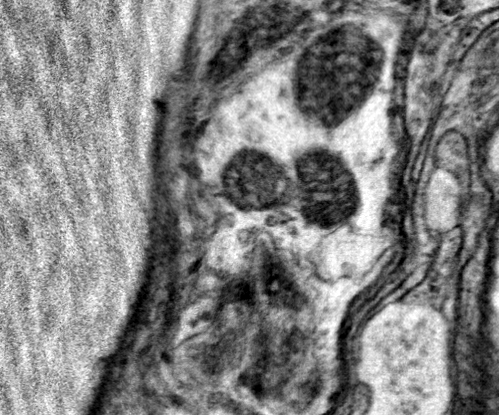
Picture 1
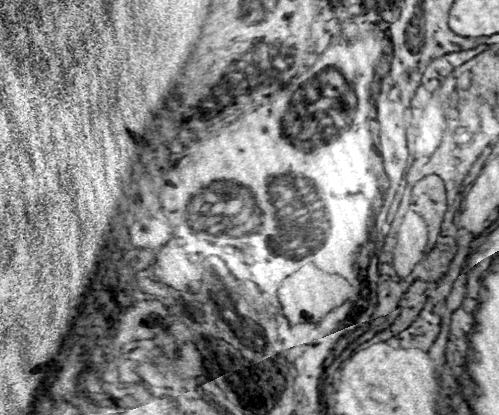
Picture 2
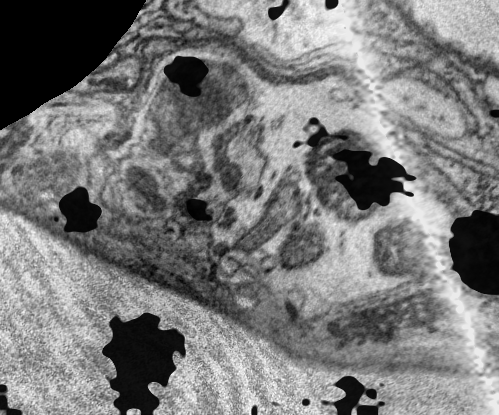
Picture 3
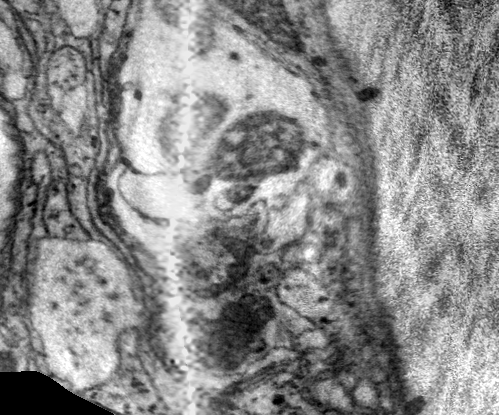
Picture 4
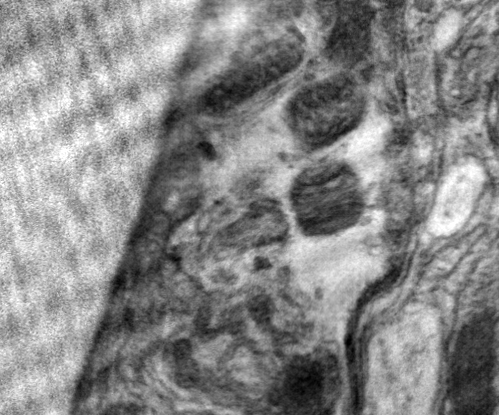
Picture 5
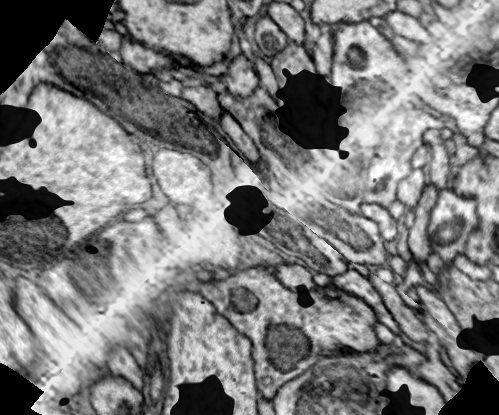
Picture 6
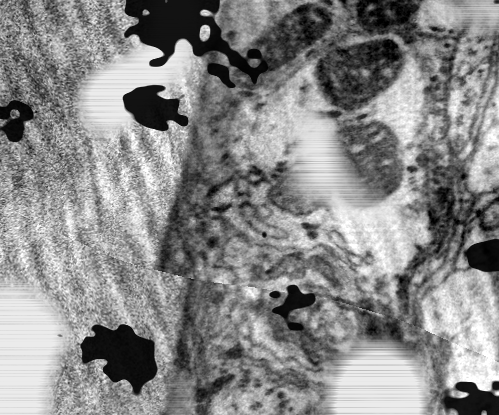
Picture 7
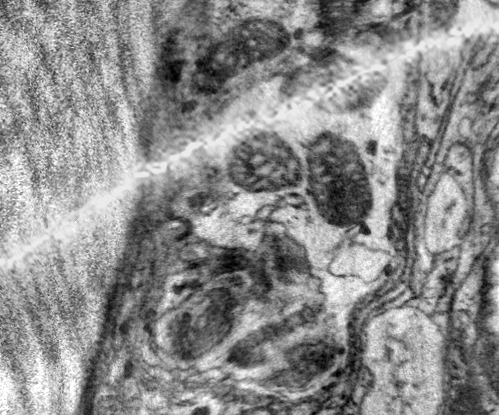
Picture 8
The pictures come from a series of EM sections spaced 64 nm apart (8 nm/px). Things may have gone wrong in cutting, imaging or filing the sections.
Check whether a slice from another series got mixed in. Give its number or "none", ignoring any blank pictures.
6

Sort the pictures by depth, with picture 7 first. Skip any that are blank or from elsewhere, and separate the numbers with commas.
7, 5, 3, 8, 1, 2, 4

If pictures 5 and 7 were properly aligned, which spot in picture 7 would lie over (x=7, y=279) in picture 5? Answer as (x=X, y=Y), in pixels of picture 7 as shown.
(x=84, y=263)

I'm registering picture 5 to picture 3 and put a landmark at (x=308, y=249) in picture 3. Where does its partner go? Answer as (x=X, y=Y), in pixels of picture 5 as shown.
(x=259, y=180)

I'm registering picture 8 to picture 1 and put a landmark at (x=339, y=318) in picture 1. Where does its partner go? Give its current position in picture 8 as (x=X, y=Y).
(x=349, y=309)

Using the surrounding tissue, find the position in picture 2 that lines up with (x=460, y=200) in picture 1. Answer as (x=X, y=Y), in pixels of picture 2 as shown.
(x=426, y=250)

